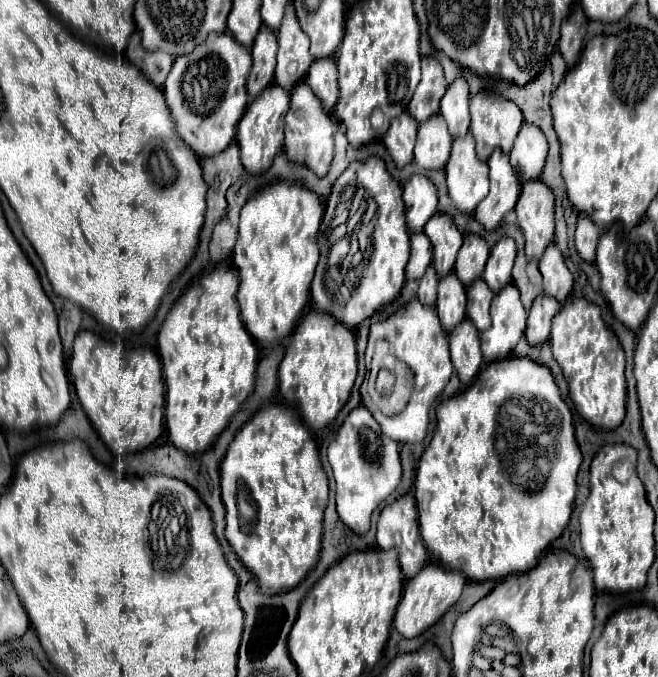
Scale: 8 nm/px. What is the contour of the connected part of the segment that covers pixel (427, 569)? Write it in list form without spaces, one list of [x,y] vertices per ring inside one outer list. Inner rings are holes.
[[[425,564],[419,570],[419,576],[413,576],[403,590],[403,598],[401,598],[395,618],[393,618],[395,630],[403,638],[419,636],[429,626],[433,626],[459,600],[463,586],[465,586],[465,576],[461,572],[451,572],[449,568],[443,568],[437,564]]]

